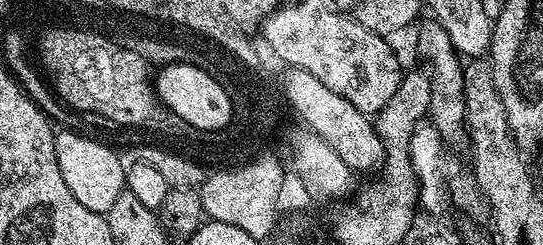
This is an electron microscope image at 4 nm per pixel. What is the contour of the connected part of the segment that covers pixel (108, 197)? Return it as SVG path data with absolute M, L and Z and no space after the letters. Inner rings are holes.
M61 130L55 132L55 153L61 178L65 178L65 186L69 186L73 198L89 210L106 214L125 190L125 169L119 161L120 153L99 140Z

